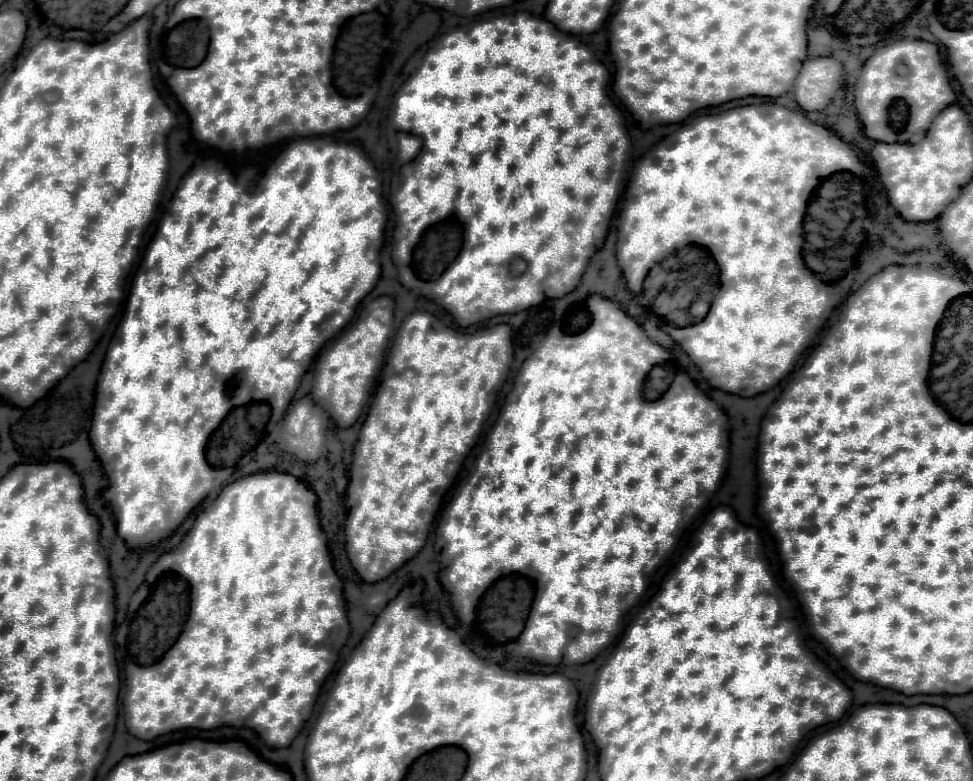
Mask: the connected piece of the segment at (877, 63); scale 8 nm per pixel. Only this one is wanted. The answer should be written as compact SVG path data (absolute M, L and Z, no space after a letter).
M913 37L881 47L871 55L855 85L855 107L863 129L867 137L883 143L919 143L935 115L955 101L957 95L951 89L939 47Z

